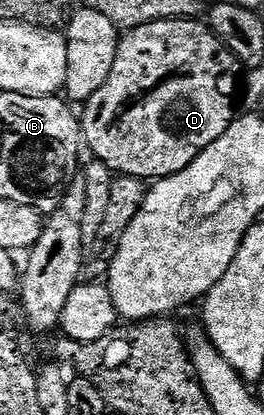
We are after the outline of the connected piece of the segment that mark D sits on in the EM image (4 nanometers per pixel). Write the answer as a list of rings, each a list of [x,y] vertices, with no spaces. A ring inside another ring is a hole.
[[[192,18],[159,20],[155,24],[143,24],[139,28],[128,31],[117,43],[117,55],[115,56],[115,64],[111,64],[111,76],[107,76],[103,88],[99,88],[99,92],[95,92],[95,96],[91,96],[89,101],[84,103],[85,115],[82,113],[79,118],[83,142],[88,153],[90,150],[96,161],[107,164],[110,170],[117,174],[126,174],[132,178],[156,180],[169,178],[173,174],[183,172],[183,168],[187,168],[187,164],[194,162],[208,146],[215,144],[215,140],[219,140],[219,136],[223,136],[223,132],[227,132],[227,128],[233,123],[235,117],[233,97],[236,96],[237,90],[239,94],[237,70],[239,71],[237,57],[214,36],[204,21]]]

